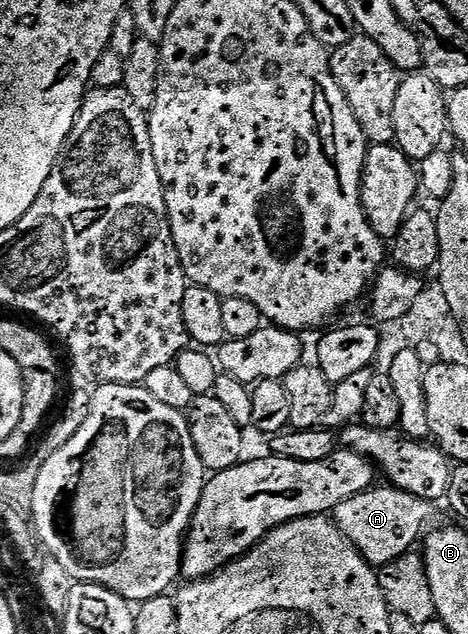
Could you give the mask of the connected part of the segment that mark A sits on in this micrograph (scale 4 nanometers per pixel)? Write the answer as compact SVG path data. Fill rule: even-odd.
M387 488L367 489L365 493L346 499L334 511L335 523L344 533L343 540L353 545L365 561L376 567L400 556L402 550L411 550L415 546L412 544L416 540L417 544L425 534L424 527L434 509L433 502L410 495L405 489Z

